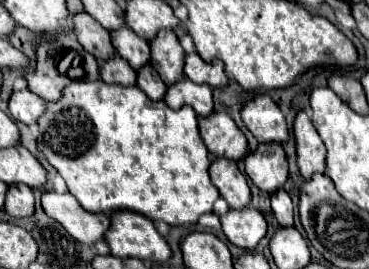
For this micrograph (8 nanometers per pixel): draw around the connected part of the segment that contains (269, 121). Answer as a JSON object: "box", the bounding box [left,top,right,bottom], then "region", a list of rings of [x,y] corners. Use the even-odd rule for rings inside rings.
{"box":[243,95,289,143],"region":[[[257,95],[243,111],[243,123],[259,143],[285,143],[289,139],[287,121],[269,95]]]}

